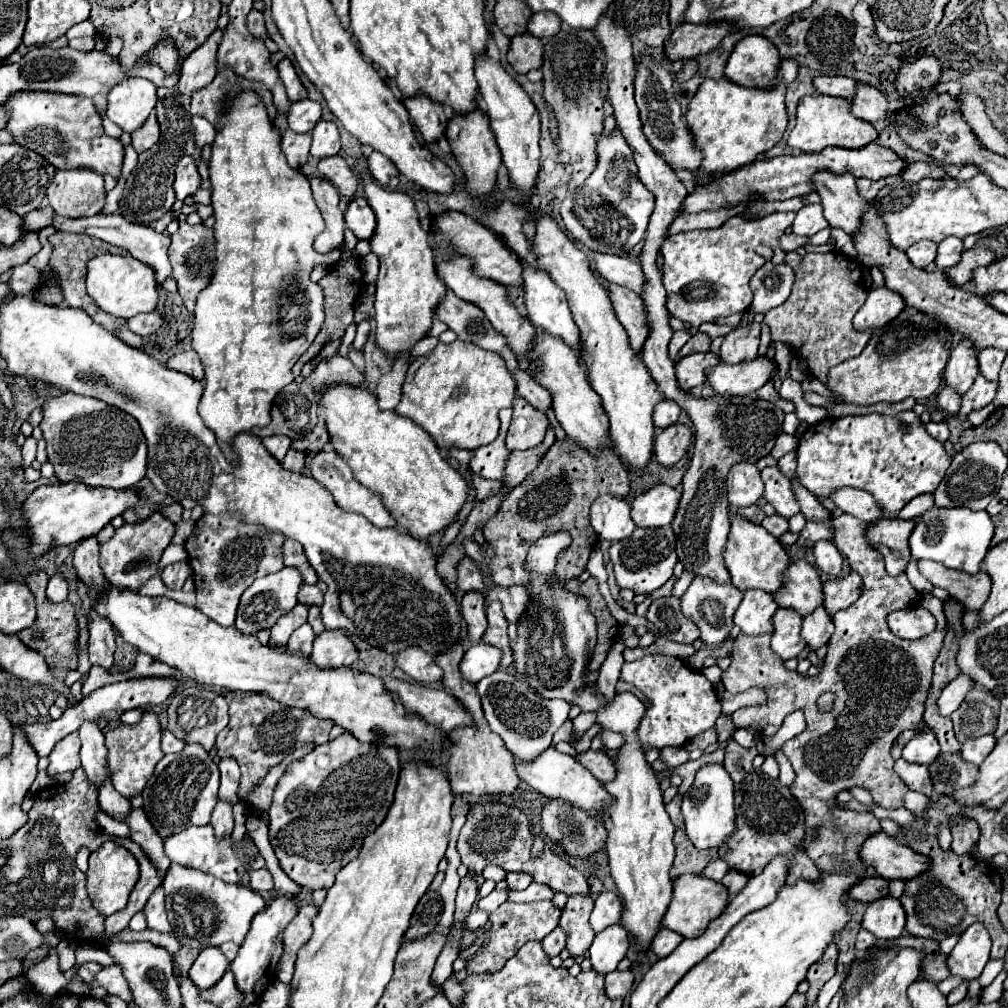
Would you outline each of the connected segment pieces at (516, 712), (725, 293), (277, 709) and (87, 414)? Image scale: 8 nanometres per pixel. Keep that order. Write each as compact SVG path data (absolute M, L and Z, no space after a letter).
M502 670L480 680L476 684L476 690L482 702L484 718L488 720L492 732L500 734L506 748L514 756L520 756L520 760L532 760L532 756L538 756L540 752L544 752L544 748L550 748L554 732L566 722L570 712L568 702L542 698L540 694L532 692L528 684Z
M774 212L760 220L734 216L714 230L692 230L666 238L662 244L662 254L668 312L682 322L690 322L692 330L696 330L702 322L712 322L716 316L746 312L752 304L750 278L766 262L756 254L756 246L772 246L774 264L784 264L786 252L780 248L780 236L788 226L792 226L792 222L794 212Z
M250 694L242 702L234 704L234 712L230 712L230 724L218 734L218 754L222 756L234 756L240 764L242 778L238 786L238 798L244 800L264 780L268 770L276 764L280 764L292 750L300 748L306 742L324 744L328 742L328 732L332 730L330 720L320 720L312 716L308 710L298 708L286 708L282 704L276 704L272 698L264 694Z
M64 392L56 398L50 398L42 404L42 436L46 440L46 452L48 462L54 466L56 478L60 482L82 482L92 488L114 488L114 490L126 490L134 488L144 476L146 476L146 438L138 426L138 422L122 412L120 408L114 408L98 398L86 398L78 396L74 392Z

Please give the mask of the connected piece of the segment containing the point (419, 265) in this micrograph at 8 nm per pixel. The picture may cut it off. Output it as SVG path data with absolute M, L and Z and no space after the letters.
M366 156L358 158L356 170L364 180L366 200L370 202L378 220L376 232L370 240L372 252L378 254L380 258L380 274L376 282L376 302L374 302L376 344L392 360L402 356L410 358L414 344L420 342L432 328L432 316L446 296L446 286L436 276L434 252L430 248L430 234L422 230L412 198L408 194L384 190L382 186L378 186L372 180L372 176L368 176Z

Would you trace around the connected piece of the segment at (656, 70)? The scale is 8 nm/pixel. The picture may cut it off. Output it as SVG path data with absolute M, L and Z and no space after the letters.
M652 56L644 58L642 64L638 64L636 68L636 104L640 108L640 118L644 124L644 134L648 138L648 142L674 166L680 166L688 172L692 172L698 182L710 180L708 176L700 176L698 170L694 170L700 164L700 152L694 148L692 144L692 134L688 132L688 126L682 120L680 114L680 104L676 104L674 100L674 92L672 92L672 76L668 74L668 70Z

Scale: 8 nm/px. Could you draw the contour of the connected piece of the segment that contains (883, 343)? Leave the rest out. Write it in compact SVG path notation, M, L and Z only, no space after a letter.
M906 306L892 322L874 330L860 356L832 368L826 386L834 390L844 404L868 406L876 402L902 402L908 396L916 400L930 398L942 382L942 370L950 356L950 342L952 334L938 318Z

